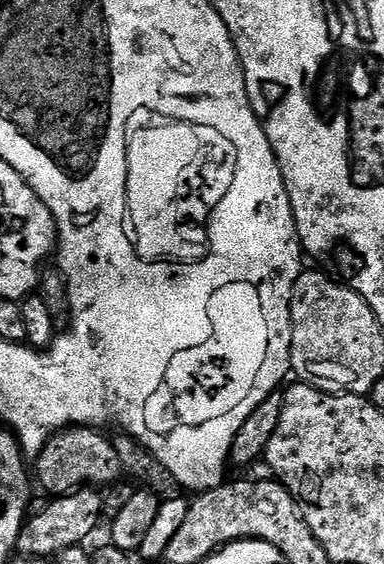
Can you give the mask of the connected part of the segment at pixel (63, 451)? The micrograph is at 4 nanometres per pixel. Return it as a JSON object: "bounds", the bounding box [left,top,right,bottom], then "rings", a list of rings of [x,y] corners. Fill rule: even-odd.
{"bounds":[33,426,124,496],"rings":[[[72,426],[62,431],[61,436],[48,442],[33,462],[33,478],[39,481],[38,488],[51,496],[69,494],[84,486],[107,488],[124,477],[122,462],[112,439],[85,426]]]}

